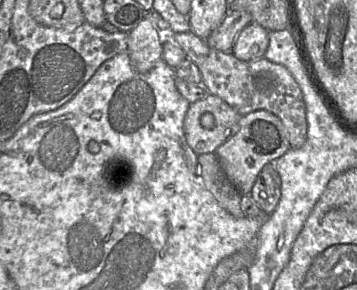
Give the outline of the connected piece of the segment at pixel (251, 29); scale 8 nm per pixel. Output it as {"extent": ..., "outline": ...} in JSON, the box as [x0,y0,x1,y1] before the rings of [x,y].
{"extent":[231,22,269,61],"outline":[[[251,22],[237,36],[231,52],[242,61],[254,61],[264,57],[269,45],[269,31]]]}

